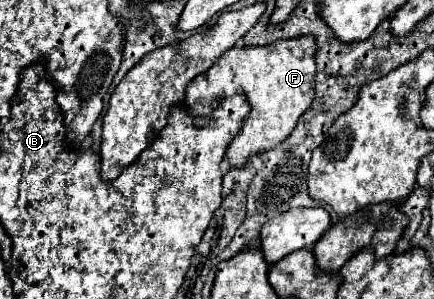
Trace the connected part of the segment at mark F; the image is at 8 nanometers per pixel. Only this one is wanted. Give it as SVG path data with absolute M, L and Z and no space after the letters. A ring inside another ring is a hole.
M311 35L275 41L265 47L233 47L231 51L223 53L223 57L219 57L207 73L195 77L189 83L185 107L195 117L211 115L217 103L221 103L225 97L237 93L247 97L251 113L227 151L231 167L241 169L247 165L251 155L259 155L281 145L295 129L297 119L311 107L315 95L315 47L317 45Z

